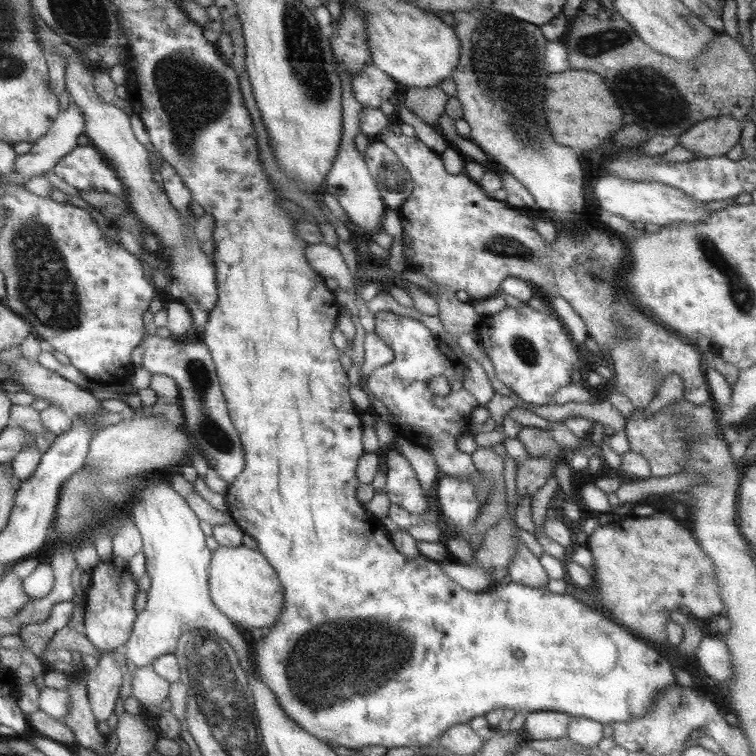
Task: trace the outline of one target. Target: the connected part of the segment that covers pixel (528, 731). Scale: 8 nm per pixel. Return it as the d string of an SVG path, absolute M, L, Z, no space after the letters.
M526 712L521 733L527 739L547 740L567 736L569 715L563 712Z

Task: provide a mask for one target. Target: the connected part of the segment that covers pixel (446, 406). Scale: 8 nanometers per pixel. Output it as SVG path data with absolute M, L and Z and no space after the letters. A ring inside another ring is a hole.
M382 310L373 314L373 320L374 332L393 350L393 360L373 369L366 377L368 394L385 405L398 437L423 447L432 455L441 475L470 478L477 474L469 454L459 452L456 446L457 436L469 432L469 414L478 405L474 396L463 388L463 366L459 358L413 317ZM433 376L446 378L451 387L447 396L437 396L429 390L426 380Z

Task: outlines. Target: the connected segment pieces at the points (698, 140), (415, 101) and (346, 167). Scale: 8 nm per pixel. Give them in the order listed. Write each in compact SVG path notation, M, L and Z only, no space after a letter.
M726 116L711 117L696 122L677 136L677 144L690 150L694 158L721 156L738 143L741 129L741 120Z
M438 86L425 90L408 88L403 96L403 104L417 118L439 132L439 115L445 113L447 98L447 94L444 94Z
M341 71L339 79L341 82L341 126L342 135L339 141L337 154L333 159L332 166L326 174L323 189L331 194L340 204L344 212L344 218L351 220L353 225L363 228L370 236L380 230L381 219L385 215L385 204L377 190L374 178L369 174L363 155L355 149L353 138L359 130L359 119L361 119L362 104L355 100L351 90L351 77L345 71Z

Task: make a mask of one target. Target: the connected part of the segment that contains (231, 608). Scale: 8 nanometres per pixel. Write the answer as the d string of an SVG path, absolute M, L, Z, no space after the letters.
M243 544L231 547L218 545L210 556L208 583L215 608L239 628L267 630L279 619L283 609L283 588L273 568L257 549Z

